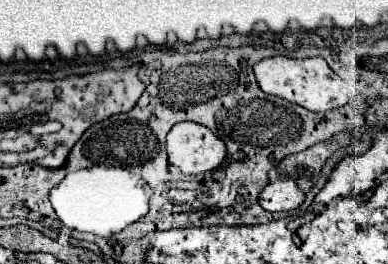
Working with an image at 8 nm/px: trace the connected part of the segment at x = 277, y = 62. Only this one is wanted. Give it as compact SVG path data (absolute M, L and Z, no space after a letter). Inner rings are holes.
M276 56L276 58L266 58L260 60L254 66L254 76L262 92L284 98L292 104L298 104L302 108L308 108L312 112L328 112L334 108L342 108L350 102L348 98L348 86L346 82L330 70L324 58L306 58L306 60L294 60L286 56Z

